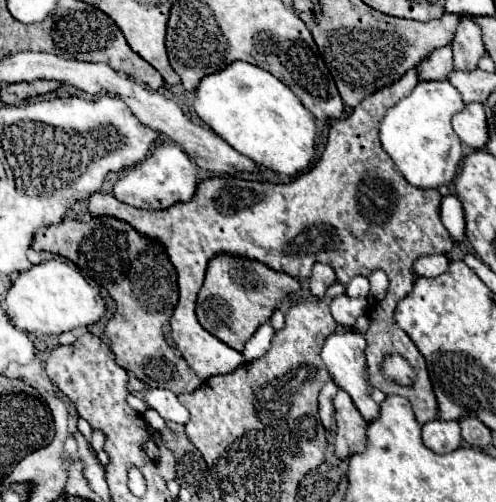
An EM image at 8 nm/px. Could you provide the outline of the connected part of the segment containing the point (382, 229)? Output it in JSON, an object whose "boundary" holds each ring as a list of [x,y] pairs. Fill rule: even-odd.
{"boundary":[[[409,70],[395,84],[367,96],[351,116],[337,120],[331,126],[329,142],[315,168],[287,184],[211,178],[199,182],[193,200],[155,212],[123,204],[111,194],[97,192],[89,198],[91,216],[115,216],[125,220],[137,232],[151,236],[165,246],[171,264],[179,274],[179,304],[171,316],[171,338],[201,380],[229,374],[245,362],[241,352],[209,334],[195,316],[195,296],[201,290],[205,268],[213,256],[221,252],[239,254],[259,260],[273,270],[289,272],[293,278],[309,278],[317,260],[329,264],[341,282],[347,282],[357,274],[369,276],[373,270],[381,268],[389,276],[389,290],[385,300],[374,306],[369,315],[371,326],[365,334],[369,384],[385,394],[405,396],[411,402],[419,424],[437,418],[437,400],[427,376],[425,360],[411,338],[395,324],[393,312],[397,302],[413,290],[417,278],[411,270],[413,262],[429,252],[447,256],[453,250],[453,240],[445,228],[437,224],[441,222],[439,208],[443,198],[439,190],[425,192],[407,184],[393,160],[383,152],[379,140],[379,124],[387,110],[409,96],[417,84],[419,74]],[[387,354],[399,354],[413,366],[415,382],[411,386],[399,386],[383,376],[381,362]]]}

